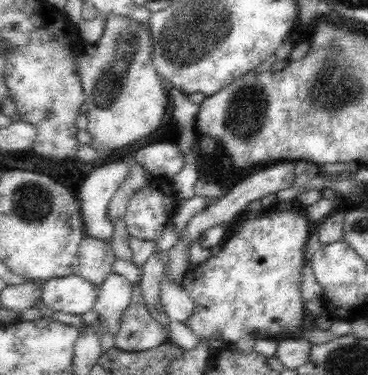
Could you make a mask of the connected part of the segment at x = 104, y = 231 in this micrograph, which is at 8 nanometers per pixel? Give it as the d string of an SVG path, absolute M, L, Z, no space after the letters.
M129 161L99 165L87 175L75 193L79 202L85 234L111 242L114 224L107 217L108 203L129 175Z

